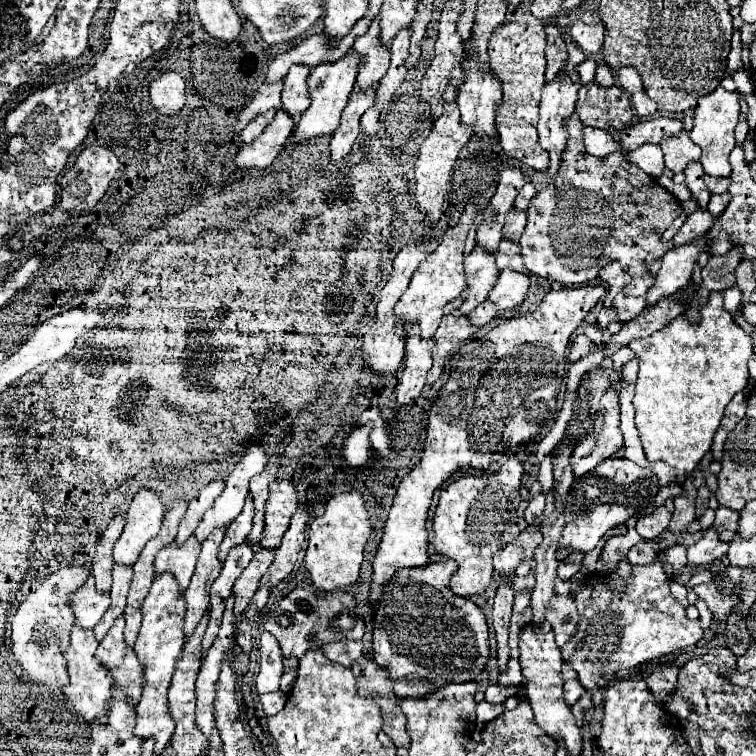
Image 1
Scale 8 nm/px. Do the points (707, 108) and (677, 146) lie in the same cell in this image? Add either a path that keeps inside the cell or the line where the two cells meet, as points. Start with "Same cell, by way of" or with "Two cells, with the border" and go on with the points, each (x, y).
Two cells, with the border (689, 132), (690, 139), (692, 139), (693, 142), (696, 142), (696, 145), (700, 146), (701, 159), (699, 160), (699, 162)

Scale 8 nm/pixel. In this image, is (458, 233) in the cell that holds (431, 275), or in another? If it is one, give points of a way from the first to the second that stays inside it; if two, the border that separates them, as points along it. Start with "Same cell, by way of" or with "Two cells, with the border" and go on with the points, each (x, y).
Same cell, by way of (438, 269)

